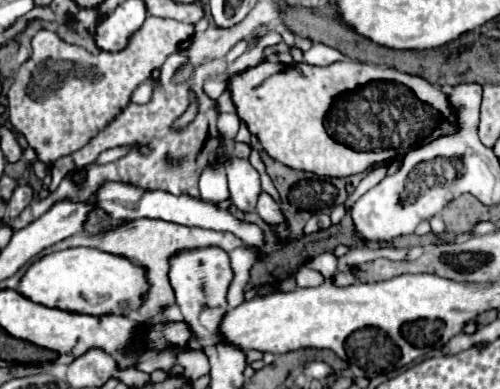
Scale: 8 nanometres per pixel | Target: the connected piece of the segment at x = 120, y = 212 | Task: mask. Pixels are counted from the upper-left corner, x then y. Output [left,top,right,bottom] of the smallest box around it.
[98,182,264,248]

